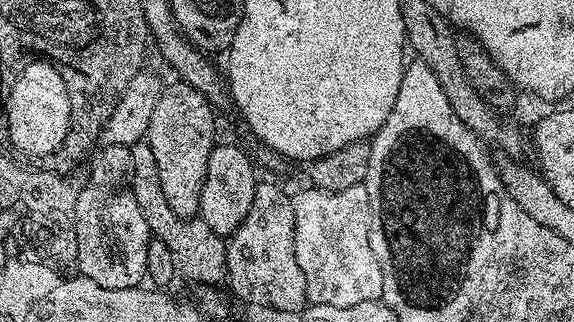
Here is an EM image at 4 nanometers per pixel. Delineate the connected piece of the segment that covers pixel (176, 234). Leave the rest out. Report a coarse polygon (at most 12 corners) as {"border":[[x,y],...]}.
{"border":[[145,141],[129,153],[132,195],[177,277],[225,283],[227,239],[181,218]]}

